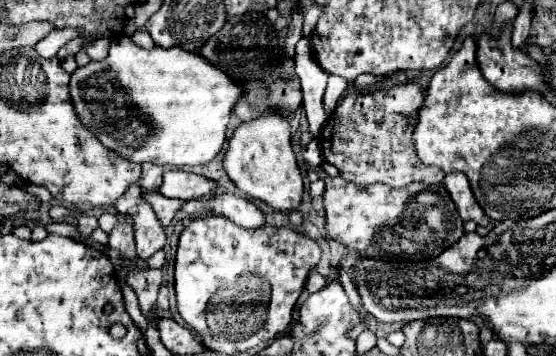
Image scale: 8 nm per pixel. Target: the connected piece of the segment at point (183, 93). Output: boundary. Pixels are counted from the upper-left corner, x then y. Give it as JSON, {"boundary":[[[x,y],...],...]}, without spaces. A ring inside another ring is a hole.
{"boundary":[[[130,38],[114,40],[108,58],[102,62],[88,62],[86,66],[76,68],[70,76],[70,96],[80,122],[84,122],[108,150],[116,150],[120,156],[136,164],[152,162],[182,168],[210,162],[224,144],[228,118],[242,94],[244,90],[236,82],[232,82],[216,66],[202,60],[198,54],[182,48],[164,50],[158,46],[144,50]],[[100,72],[106,72],[108,76],[134,74],[134,88],[142,88],[144,94],[150,94],[144,96],[138,92],[136,102],[148,102],[148,114],[142,114],[138,124],[130,124],[130,118],[122,118],[132,116],[128,112],[128,96],[124,96],[124,88],[112,88],[112,92],[108,92],[114,108],[104,108],[104,114],[96,114],[92,110],[94,104],[88,102],[88,78]],[[156,94],[162,96],[162,100],[156,100]]]}

